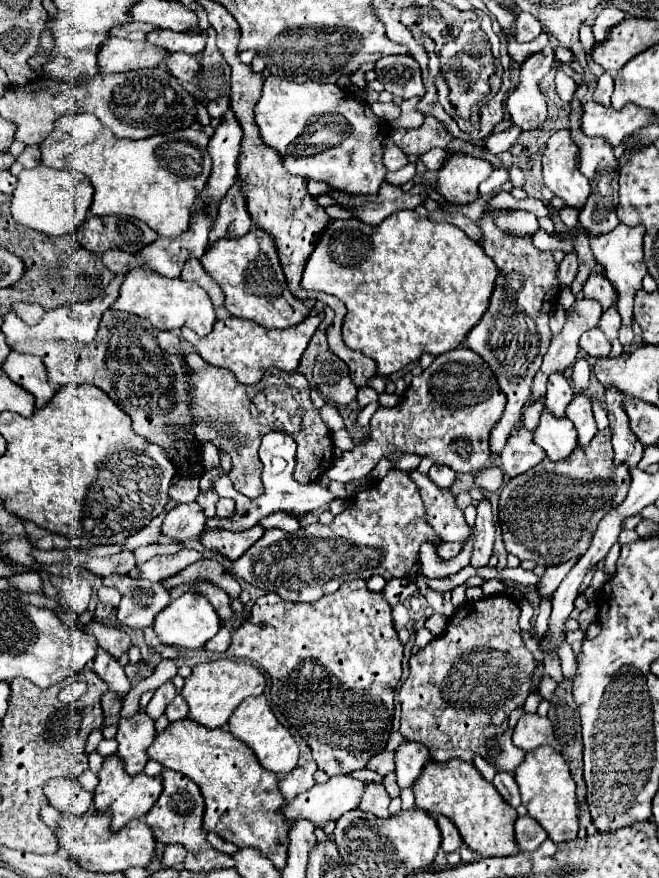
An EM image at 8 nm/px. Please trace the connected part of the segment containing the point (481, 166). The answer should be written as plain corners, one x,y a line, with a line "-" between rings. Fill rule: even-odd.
454,153
438,173
436,191
452,205
468,205
478,199
478,185
494,171
486,159

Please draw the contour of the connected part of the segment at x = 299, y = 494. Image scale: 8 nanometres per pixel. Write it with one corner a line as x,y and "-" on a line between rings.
270,431
262,437
262,445
260,445
260,461
264,465
264,471
262,471
262,483
264,483
264,493
256,499
248,499
244,495
237,492
232,482
227,475
222,476
214,483
213,489
218,494
224,494
224,496
232,496
235,501
234,515
230,517
210,517
206,519
206,525
204,525
204,531
210,531
210,529
228,529
228,531
246,531
246,529
252,529
254,525
260,523
260,519
268,517
270,513
276,513
276,511
284,511
284,513
290,513
290,515
296,515
296,517
302,517
314,509
318,509
320,505
326,505
334,499
334,495
328,491
328,489
322,489
320,485
314,485
314,483
308,483
308,485
302,485
298,481
294,481
292,477
292,469
294,469
294,455
296,455
296,443
290,435
282,433
282,431

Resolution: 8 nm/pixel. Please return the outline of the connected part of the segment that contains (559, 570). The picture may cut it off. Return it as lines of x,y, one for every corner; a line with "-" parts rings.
568,561
566,565
554,565
554,567
546,567
544,575
540,577
540,583
536,585
536,591
540,595
540,599
550,599
552,593
558,589
558,585
562,583
562,579
566,577
566,573
572,569
574,561

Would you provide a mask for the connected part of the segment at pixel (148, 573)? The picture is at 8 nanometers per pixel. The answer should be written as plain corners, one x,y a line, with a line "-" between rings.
184,549
176,555
154,555
152,559
148,559
142,565
136,565
130,571
130,577
142,577
142,579
150,579
150,581
164,581
176,573
180,573
182,569
190,567
192,563
204,559
200,551
194,549

